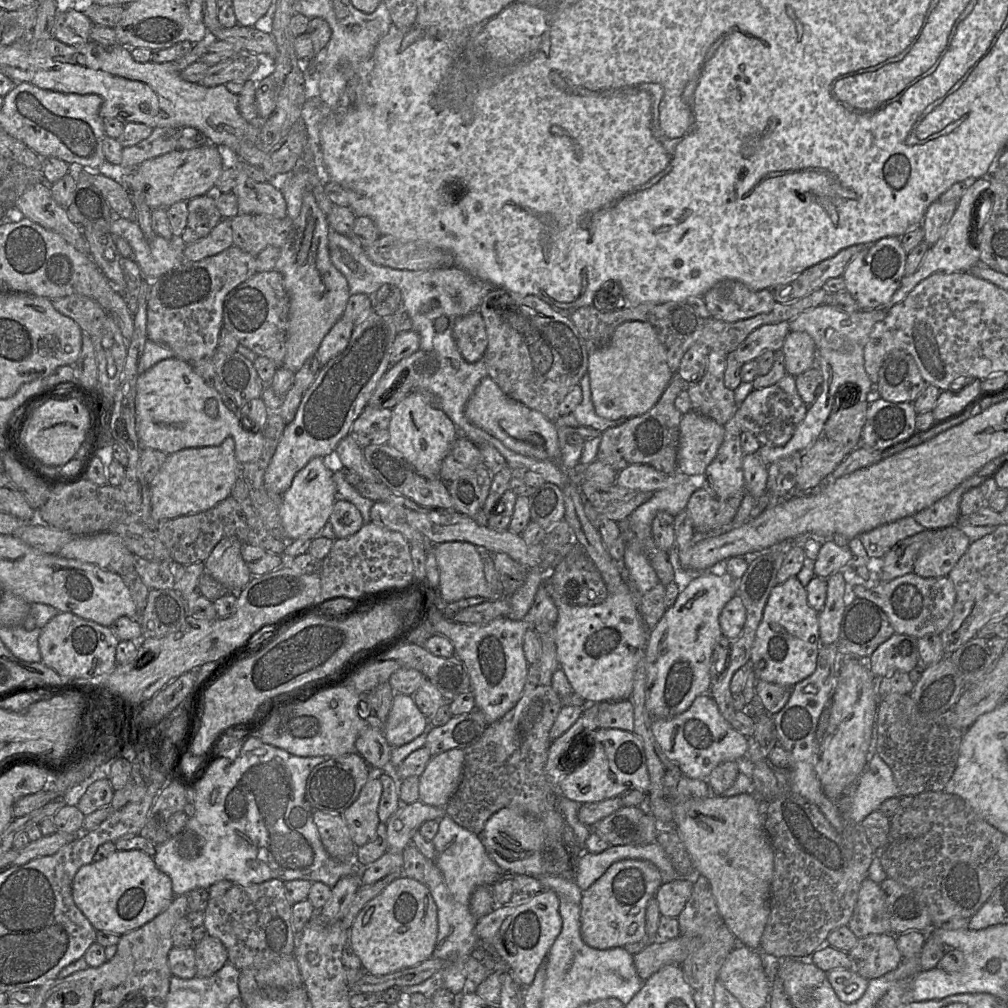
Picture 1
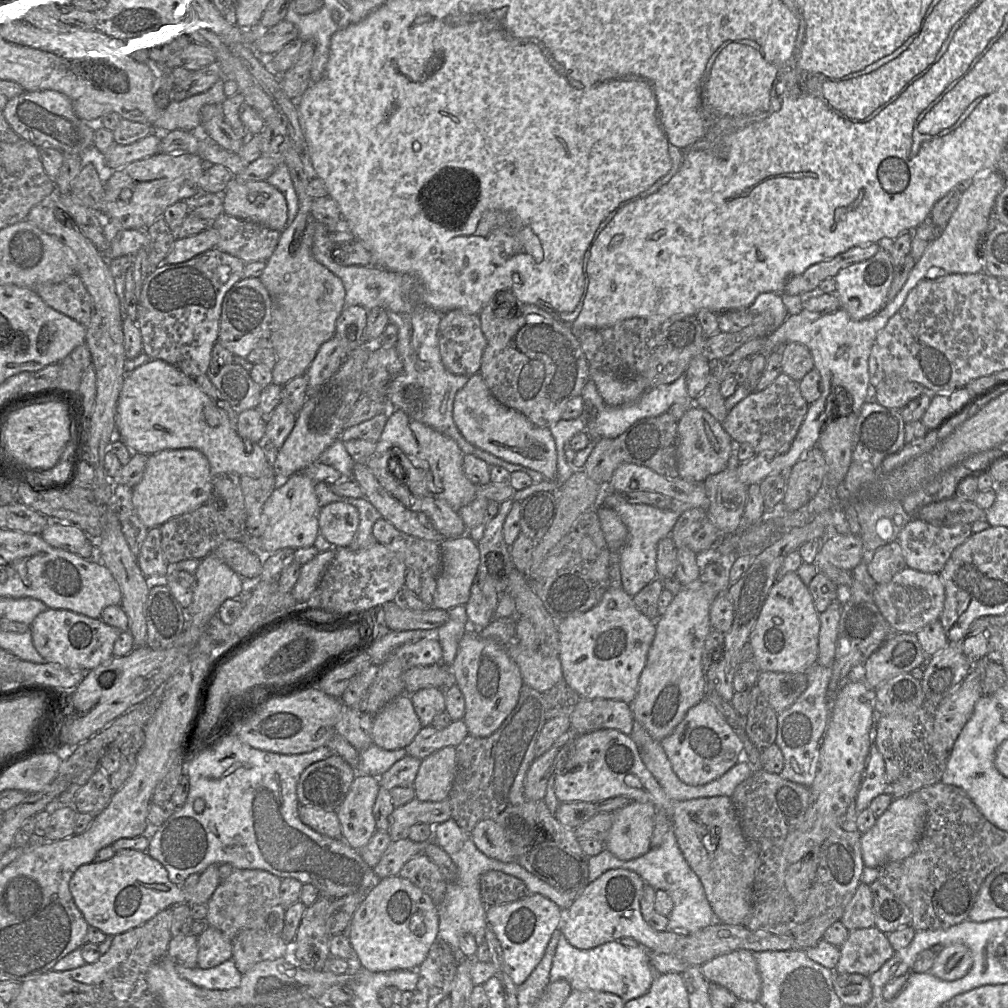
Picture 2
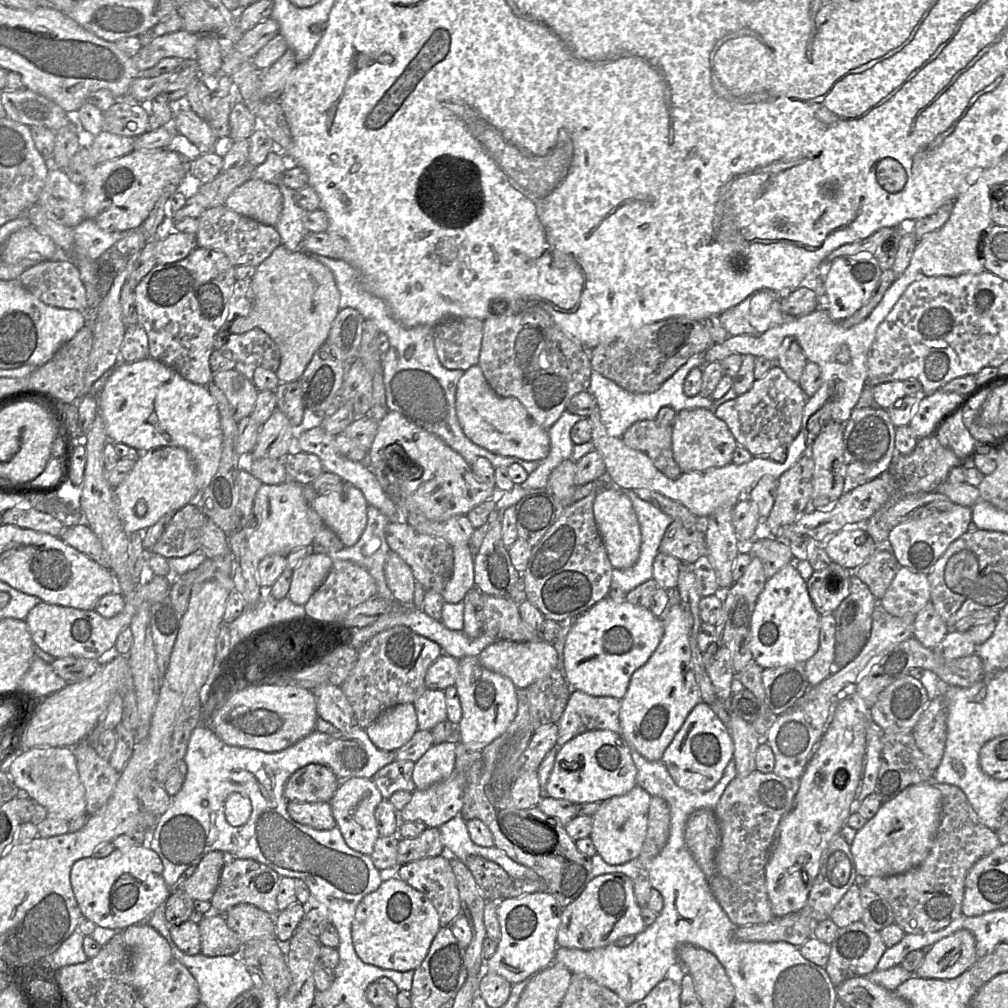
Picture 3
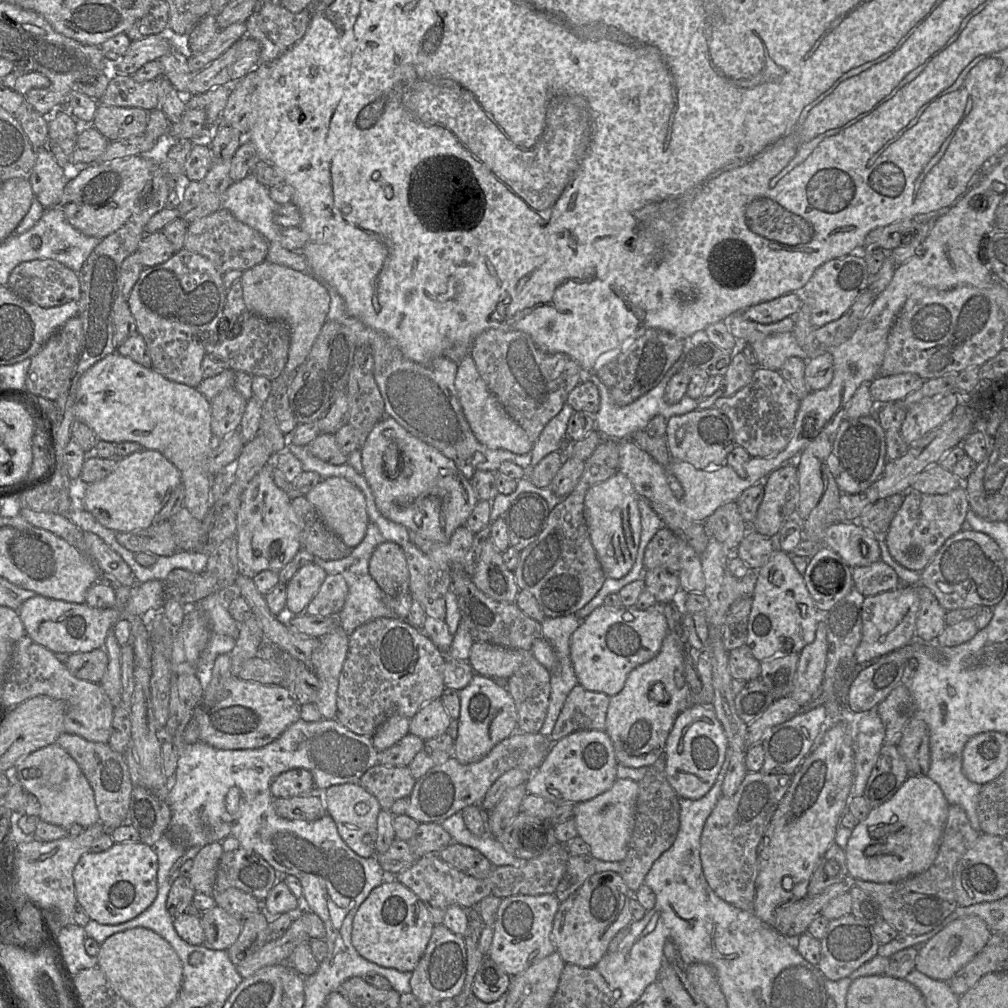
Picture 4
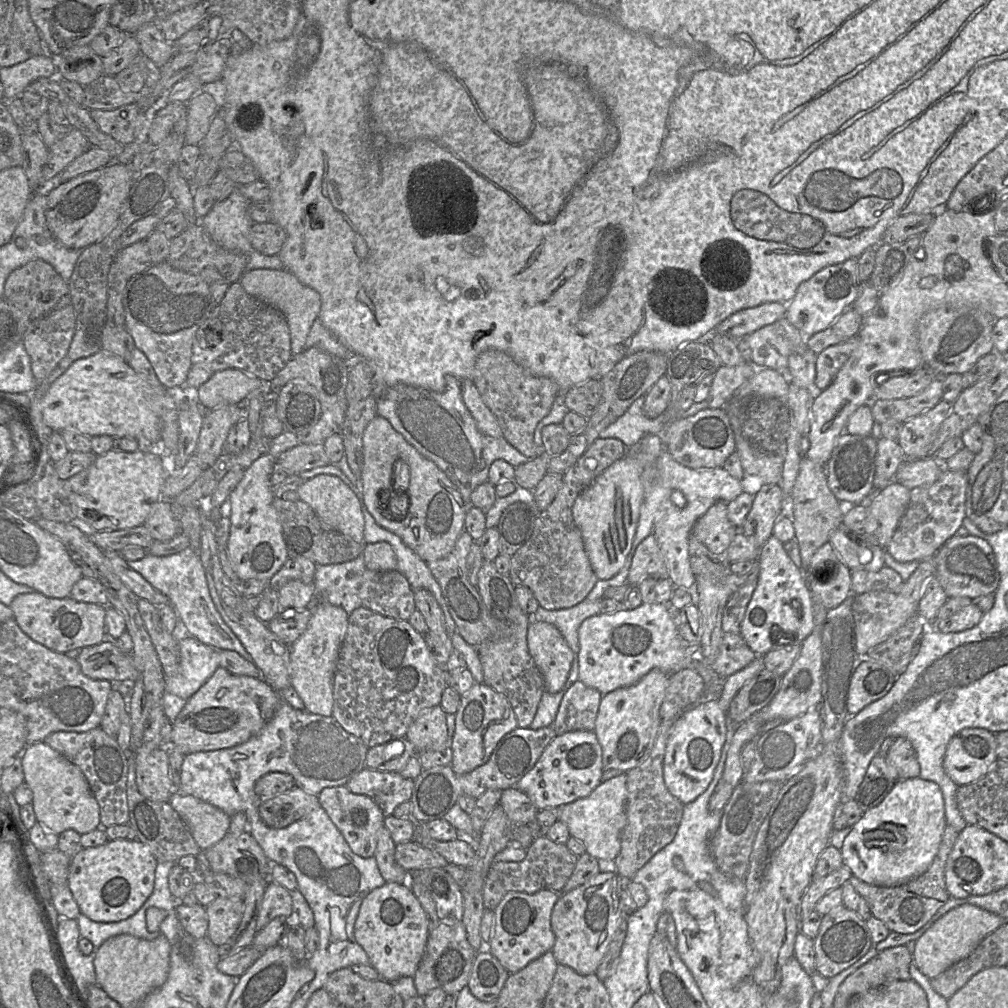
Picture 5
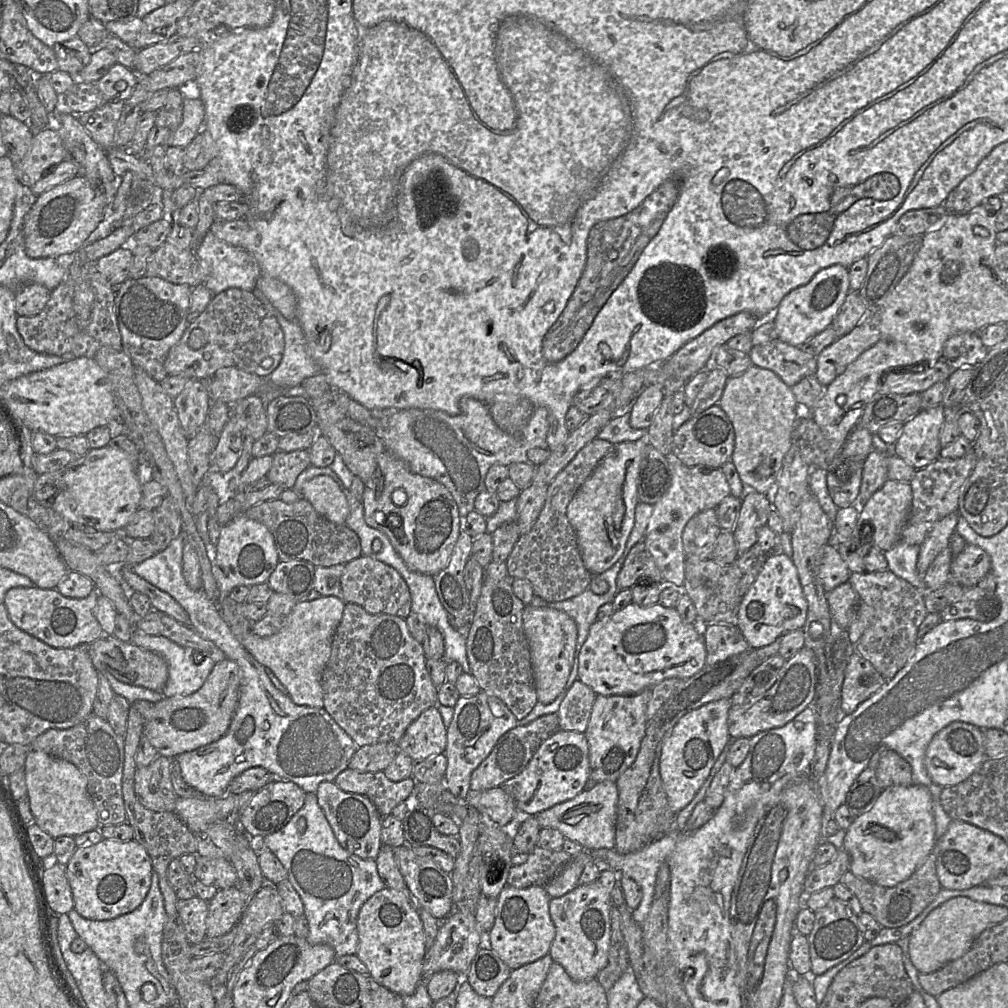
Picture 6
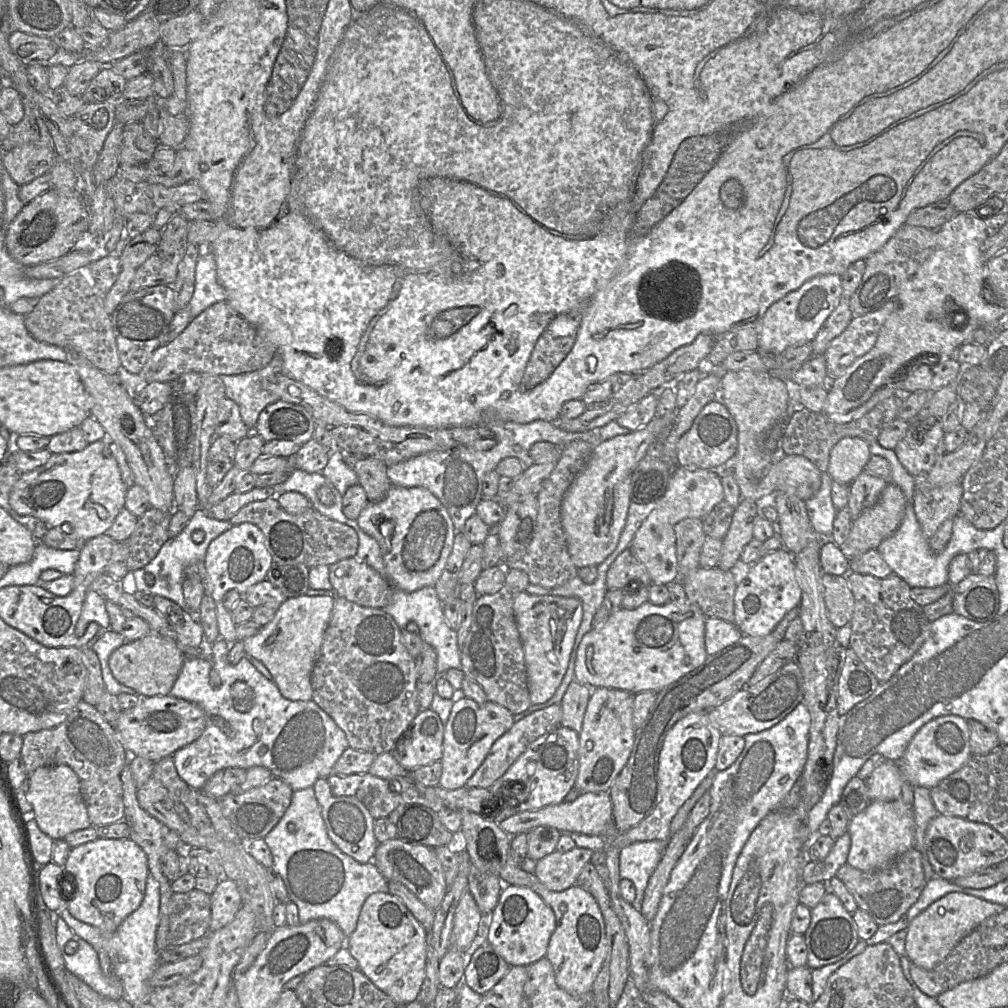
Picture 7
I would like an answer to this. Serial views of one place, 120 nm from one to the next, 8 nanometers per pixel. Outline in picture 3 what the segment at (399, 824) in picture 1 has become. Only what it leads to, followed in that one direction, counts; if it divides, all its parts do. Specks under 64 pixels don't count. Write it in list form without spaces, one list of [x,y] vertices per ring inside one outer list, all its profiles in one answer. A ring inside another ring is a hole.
[[[454,771],[449,778],[432,785],[428,789],[415,789],[409,803],[398,812],[400,822],[421,821],[427,828],[439,828],[460,813],[463,806],[465,784],[464,774]]]

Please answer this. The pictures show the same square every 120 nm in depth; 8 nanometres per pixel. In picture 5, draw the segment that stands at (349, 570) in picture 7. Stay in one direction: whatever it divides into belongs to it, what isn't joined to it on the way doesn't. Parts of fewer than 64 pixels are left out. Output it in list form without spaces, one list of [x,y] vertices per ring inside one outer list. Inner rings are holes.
[[[366,568],[359,598],[362,607],[396,620],[408,620],[416,609],[414,590],[398,570],[371,571]]]

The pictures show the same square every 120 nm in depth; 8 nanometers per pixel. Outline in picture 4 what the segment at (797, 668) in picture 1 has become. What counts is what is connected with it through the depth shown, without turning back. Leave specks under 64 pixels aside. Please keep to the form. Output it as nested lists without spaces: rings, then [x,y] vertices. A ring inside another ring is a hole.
[[[777,548],[768,561],[757,570],[757,581],[752,596],[746,645],[759,661],[777,655],[798,653],[816,636],[821,612],[806,587],[801,575],[788,553]]]

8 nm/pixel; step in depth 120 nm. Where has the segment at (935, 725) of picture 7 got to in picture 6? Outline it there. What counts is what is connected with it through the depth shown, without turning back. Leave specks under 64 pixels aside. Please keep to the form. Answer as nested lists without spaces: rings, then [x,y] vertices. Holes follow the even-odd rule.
[[[953,722],[939,731],[926,750],[925,767],[929,778],[941,787],[959,784],[977,771],[986,759],[983,730],[964,722]]]

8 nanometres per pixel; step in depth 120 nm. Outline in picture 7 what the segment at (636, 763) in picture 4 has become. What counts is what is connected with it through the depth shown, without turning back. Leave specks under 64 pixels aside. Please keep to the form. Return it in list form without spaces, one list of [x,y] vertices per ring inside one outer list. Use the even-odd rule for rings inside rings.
[[[592,688],[579,732],[579,770],[574,788],[581,794],[609,791],[626,765],[634,744],[634,694],[613,688]]]

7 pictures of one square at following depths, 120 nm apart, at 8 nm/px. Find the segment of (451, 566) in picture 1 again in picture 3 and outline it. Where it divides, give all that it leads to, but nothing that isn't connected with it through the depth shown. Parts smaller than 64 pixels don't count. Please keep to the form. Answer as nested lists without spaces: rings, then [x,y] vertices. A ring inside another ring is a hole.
[[[468,544],[452,546],[454,566],[453,573],[441,592],[444,603],[463,603],[466,593],[474,587],[474,556]]]

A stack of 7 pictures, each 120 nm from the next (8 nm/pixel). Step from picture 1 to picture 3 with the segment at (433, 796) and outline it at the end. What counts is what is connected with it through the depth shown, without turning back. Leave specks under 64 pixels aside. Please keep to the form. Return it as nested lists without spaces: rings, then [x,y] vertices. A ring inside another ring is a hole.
[[[442,742],[431,746],[415,762],[412,779],[416,789],[425,790],[449,778],[455,767],[456,743]]]

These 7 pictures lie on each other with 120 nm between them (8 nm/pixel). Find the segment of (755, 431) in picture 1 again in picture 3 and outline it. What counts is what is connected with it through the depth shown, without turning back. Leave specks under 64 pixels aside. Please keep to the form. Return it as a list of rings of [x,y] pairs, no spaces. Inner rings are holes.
[[[774,364],[763,378],[754,381],[748,392],[721,404],[714,413],[727,424],[736,443],[746,448],[753,457],[758,457],[784,451],[791,444],[800,431],[806,401],[807,397],[799,384],[790,380],[784,371]]]

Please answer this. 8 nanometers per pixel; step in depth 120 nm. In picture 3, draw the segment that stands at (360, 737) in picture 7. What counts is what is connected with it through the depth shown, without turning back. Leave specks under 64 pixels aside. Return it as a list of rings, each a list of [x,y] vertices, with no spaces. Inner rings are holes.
[[[394,626],[372,637],[358,650],[357,661],[340,686],[352,706],[356,724],[366,729],[387,709],[398,704],[414,703],[427,689],[425,676],[430,665],[442,655],[441,648],[405,626]]]

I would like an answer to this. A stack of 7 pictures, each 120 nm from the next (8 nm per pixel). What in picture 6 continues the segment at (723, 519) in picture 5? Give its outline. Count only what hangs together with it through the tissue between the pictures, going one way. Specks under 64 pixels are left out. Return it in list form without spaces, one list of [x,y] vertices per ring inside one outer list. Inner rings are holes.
[[[715,509],[698,513],[688,521],[682,533],[686,558],[711,559],[717,537],[721,532]]]

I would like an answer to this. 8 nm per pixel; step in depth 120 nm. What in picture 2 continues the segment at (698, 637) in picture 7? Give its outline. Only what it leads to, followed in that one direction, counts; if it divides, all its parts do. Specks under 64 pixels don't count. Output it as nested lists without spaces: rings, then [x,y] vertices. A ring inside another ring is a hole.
[[[609,587],[602,599],[591,609],[559,620],[559,660],[563,679],[581,698],[617,699],[630,704],[638,690],[639,677],[646,665],[648,651],[656,633],[655,621],[643,615],[633,597],[622,588]]]

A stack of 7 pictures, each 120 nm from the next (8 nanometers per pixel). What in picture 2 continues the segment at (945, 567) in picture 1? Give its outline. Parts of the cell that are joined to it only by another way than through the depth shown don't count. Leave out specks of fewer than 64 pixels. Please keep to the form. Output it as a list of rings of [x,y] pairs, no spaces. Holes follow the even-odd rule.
[[[918,518],[906,524],[898,539],[906,565],[925,573],[940,573],[954,549],[963,544],[972,534],[972,524],[960,523],[953,526],[936,526]]]

